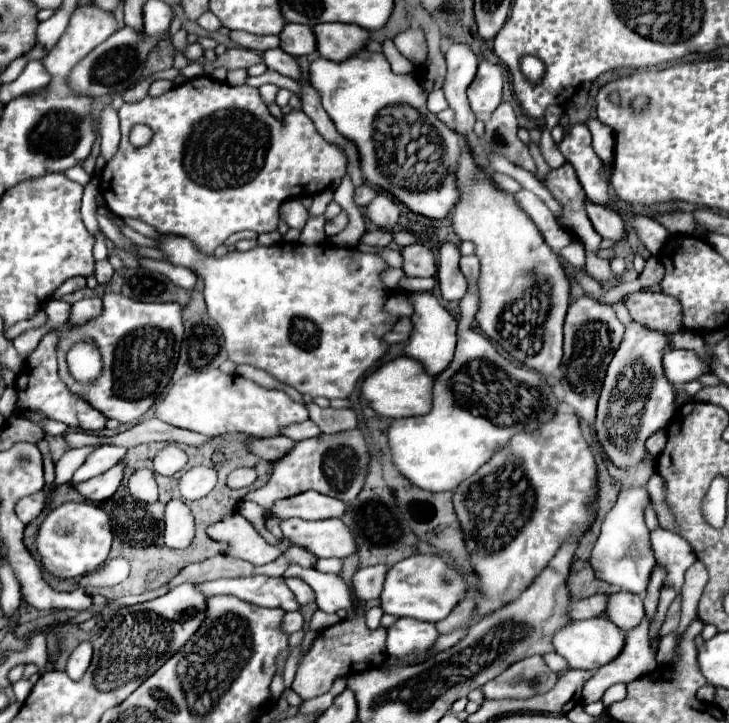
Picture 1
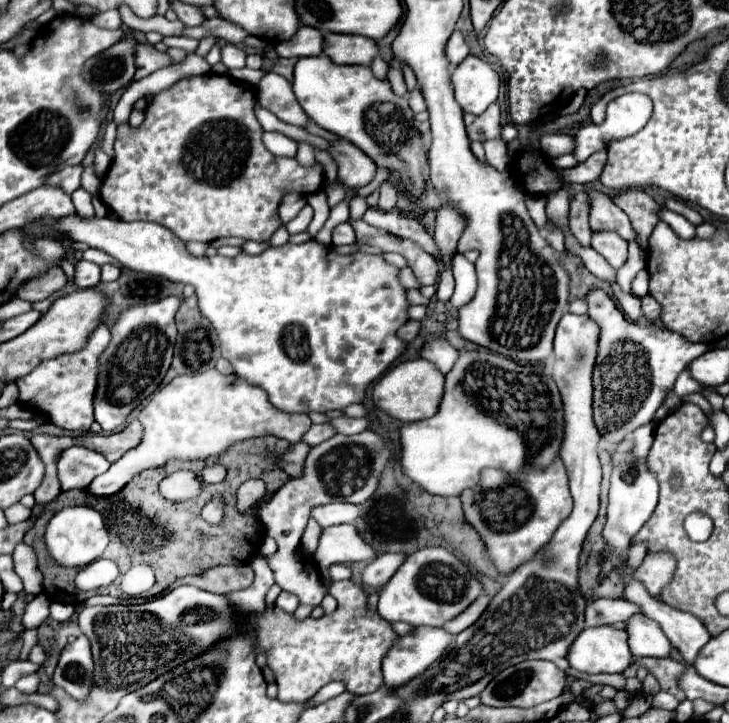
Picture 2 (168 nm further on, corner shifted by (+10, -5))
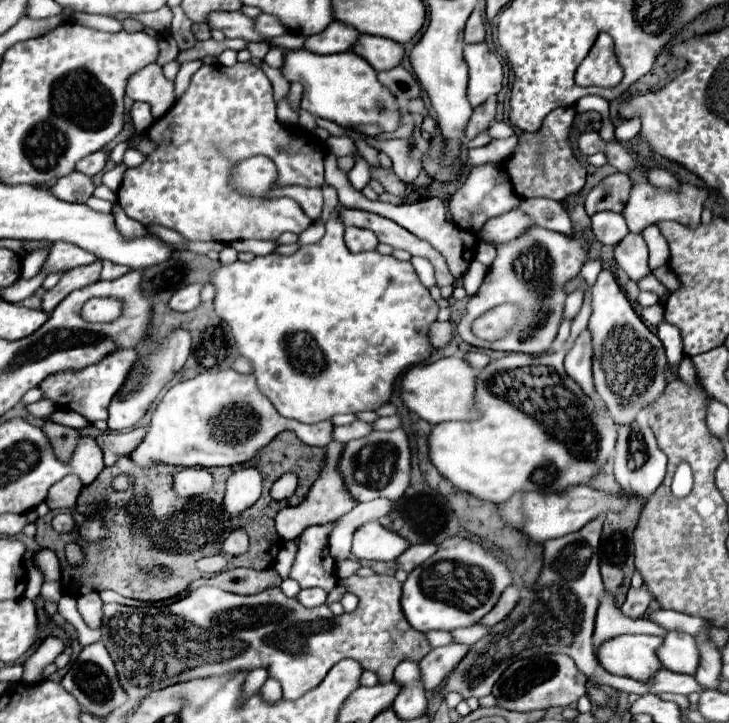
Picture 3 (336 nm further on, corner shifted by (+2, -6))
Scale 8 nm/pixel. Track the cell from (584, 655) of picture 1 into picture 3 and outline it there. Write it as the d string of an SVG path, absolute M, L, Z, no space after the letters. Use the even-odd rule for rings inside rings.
M618 636L602 644L598 658L610 674L648 682L662 670L660 658L656 656L656 648L660 648L660 644L662 638L658 636Z

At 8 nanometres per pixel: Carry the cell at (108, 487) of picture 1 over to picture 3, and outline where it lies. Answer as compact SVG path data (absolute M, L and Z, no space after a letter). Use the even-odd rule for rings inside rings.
M220 370L220 372L204 372L192 380L180 382L172 386L158 408L152 414L152 422L148 434L140 442L140 446L132 452L134 462L138 468L154 468L156 464L170 464L170 466L234 466L250 462L264 446L268 446L280 432L292 430L296 436L308 446L326 446L332 442L332 422L318 422L318 424L302 424L278 414L272 402L256 388L254 374L238 374L236 370Z

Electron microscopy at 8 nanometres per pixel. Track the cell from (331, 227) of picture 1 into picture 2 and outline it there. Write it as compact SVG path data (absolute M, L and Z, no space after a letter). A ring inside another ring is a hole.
M340 223L334 227L332 231L332 243L334 245L352 245L356 241L354 229L350 223Z

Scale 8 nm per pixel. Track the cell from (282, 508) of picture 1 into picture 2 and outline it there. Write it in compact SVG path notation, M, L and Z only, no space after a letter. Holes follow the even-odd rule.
M328 503L328 505L314 507L310 511L310 517L314 521L318 521L320 527L330 527L330 525L338 525L338 523L352 523L358 515L360 515L360 507L350 505L350 503Z

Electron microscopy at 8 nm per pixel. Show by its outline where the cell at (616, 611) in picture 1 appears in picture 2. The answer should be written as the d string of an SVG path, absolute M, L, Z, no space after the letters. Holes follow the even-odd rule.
M632 615L628 619L624 631L628 631L628 645L634 657L668 657L670 655L670 641L662 633L660 625L650 621L644 615Z

